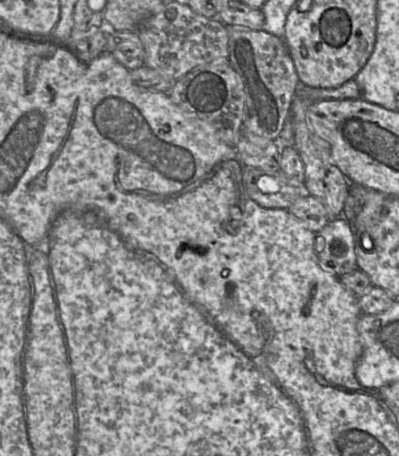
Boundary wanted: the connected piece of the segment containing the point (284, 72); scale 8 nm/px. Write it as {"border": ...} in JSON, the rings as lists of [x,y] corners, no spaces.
{"border":[[[229,27],[228,62],[239,75],[244,90],[244,121],[242,135],[257,145],[277,141],[286,120],[290,117],[292,101],[298,94],[300,80],[284,39],[264,30]]]}

